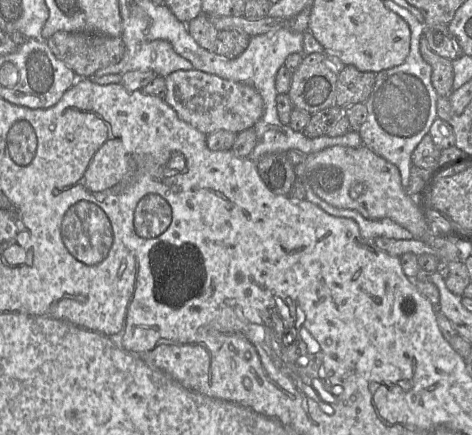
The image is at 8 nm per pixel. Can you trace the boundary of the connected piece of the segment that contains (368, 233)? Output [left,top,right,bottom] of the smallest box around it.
[305,186,413,240]

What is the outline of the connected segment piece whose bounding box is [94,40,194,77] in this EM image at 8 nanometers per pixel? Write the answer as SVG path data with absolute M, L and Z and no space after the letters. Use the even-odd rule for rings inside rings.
M154 40L142 43L136 50L127 50L120 62L95 72L95 77L107 74L123 75L129 71L153 71L166 77L178 70L191 70L194 66L180 56L170 42Z

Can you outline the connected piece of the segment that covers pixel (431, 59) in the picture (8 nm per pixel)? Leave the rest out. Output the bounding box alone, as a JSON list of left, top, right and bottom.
[420,34,454,96]

